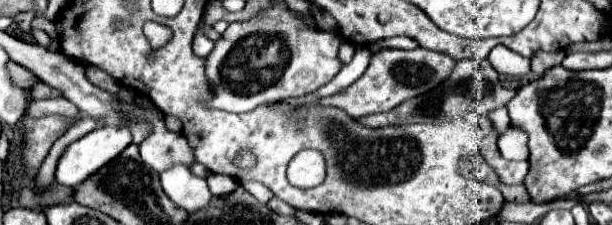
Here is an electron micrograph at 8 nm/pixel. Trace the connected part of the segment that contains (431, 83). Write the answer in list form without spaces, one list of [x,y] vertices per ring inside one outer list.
[[[417,47],[413,51],[381,49],[381,51],[371,55],[367,71],[353,85],[349,85],[343,93],[323,97],[315,105],[339,107],[355,119],[359,119],[363,115],[391,111],[399,103],[405,103],[407,99],[413,99],[415,95],[423,95],[423,93],[435,89],[439,83],[449,79],[453,67],[455,67],[455,59],[451,59],[449,55],[437,53],[437,51],[423,49],[423,47]]]

